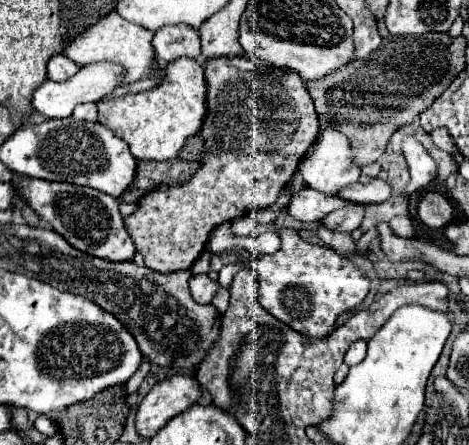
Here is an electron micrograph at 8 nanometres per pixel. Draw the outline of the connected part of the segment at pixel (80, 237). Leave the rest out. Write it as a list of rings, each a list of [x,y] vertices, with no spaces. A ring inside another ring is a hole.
[[[26,178],[20,188],[24,190],[24,198],[32,206],[32,210],[36,210],[40,218],[50,222],[52,230],[64,236],[74,248],[112,262],[134,258],[134,242],[126,230],[124,216],[118,210],[116,198],[94,188],[82,188],[66,182],[48,182],[38,178]]]

